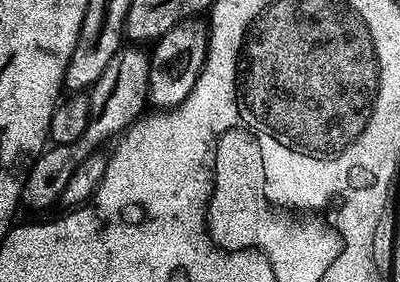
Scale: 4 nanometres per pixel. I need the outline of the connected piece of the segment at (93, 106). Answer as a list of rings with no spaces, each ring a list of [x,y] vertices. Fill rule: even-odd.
[[[126,47],[119,50],[116,56],[104,67],[104,75],[96,79],[96,83],[89,90],[90,99],[90,122],[84,131],[84,135],[71,145],[51,144],[36,160],[28,171],[28,175],[22,184],[21,204],[30,209],[46,209],[49,205],[58,205],[64,195],[64,187],[68,187],[68,179],[72,179],[72,174],[76,172],[76,167],[84,163],[88,154],[95,152],[99,148],[101,141],[106,141],[109,137],[117,138],[119,134],[130,128],[135,121],[143,116],[142,108],[147,108],[148,98],[146,96],[146,84],[148,83],[148,71],[150,70],[150,59],[145,52],[141,53],[141,48]]]

